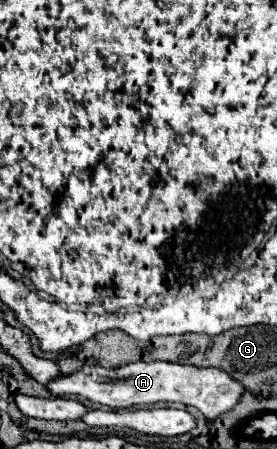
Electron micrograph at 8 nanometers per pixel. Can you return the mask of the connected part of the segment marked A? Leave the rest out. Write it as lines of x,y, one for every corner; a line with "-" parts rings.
132,362
120,368
102,368
102,366
84,366
82,370
60,376
58,380
46,386
54,396
82,396
90,402
106,404
114,410
138,408
156,402
180,402
186,406
198,408
208,420
230,412
242,398
244,386
236,382
228,372
220,368
200,368
180,362

